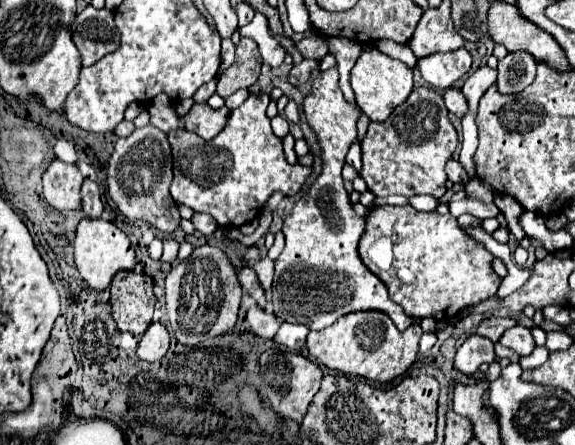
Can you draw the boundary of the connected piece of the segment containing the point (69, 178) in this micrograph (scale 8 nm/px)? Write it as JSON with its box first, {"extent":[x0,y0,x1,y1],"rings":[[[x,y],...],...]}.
{"extent":[42,159,82,211],"rings":[[[54,159],[46,173],[42,175],[44,199],[50,207],[58,211],[72,211],[80,209],[80,187],[82,187],[82,173],[76,165],[68,165],[60,159]]]}

